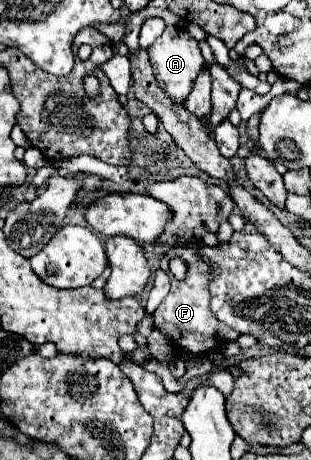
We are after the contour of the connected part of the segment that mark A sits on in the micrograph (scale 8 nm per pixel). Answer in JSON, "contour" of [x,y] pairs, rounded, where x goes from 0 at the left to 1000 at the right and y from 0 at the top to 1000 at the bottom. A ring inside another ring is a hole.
{"contour":[[[537,57],[531,70],[505,83],[505,91],[473,109],[486,126],[486,143],[498,157],[498,170],[511,174],[518,191],[569,222],[595,222],[608,200],[621,196],[621,178],[640,161],[640,152],[659,143],[659,126],[640,113],[640,91],[614,83],[614,74],[569,57]]]}

